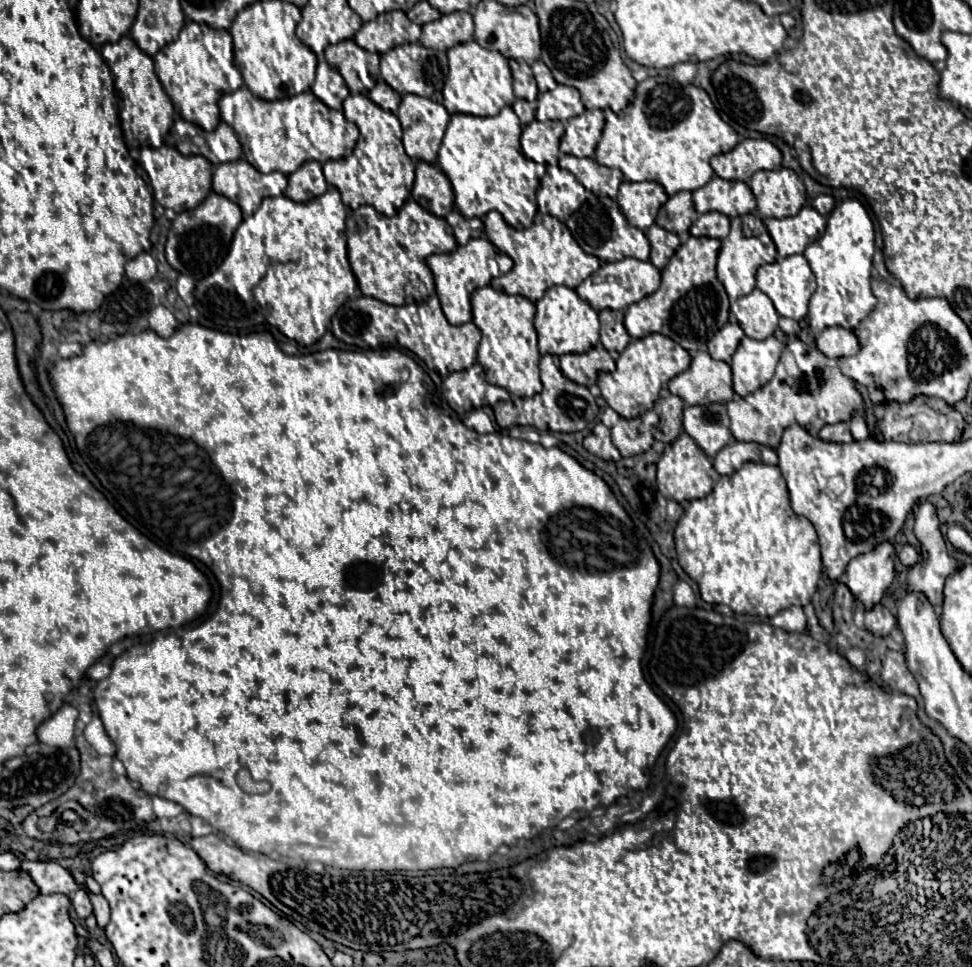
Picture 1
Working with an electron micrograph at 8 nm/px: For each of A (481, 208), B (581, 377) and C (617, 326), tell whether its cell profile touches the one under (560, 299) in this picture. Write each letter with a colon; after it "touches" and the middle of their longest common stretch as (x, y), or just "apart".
A: apart
B: touches (578, 353)
C: touches (599, 328)

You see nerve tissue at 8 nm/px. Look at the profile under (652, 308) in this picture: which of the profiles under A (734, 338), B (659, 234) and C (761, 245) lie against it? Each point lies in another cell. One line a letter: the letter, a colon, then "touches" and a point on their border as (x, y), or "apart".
A: touches (715, 333)
B: touches (672, 256)
C: touches (716, 274)

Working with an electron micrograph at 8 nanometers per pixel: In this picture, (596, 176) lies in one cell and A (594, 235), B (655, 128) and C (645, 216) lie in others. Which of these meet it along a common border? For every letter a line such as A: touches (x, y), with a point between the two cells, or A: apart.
A: touches (602, 196)
B: touches (609, 167)
C: touches (618, 189)

